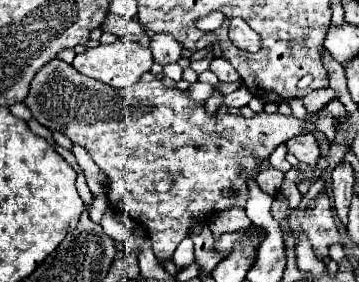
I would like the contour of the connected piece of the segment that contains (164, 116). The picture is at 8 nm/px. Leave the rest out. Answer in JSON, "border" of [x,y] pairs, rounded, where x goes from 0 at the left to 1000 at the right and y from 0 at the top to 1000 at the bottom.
{"border":[[[148,209],[103,252],[70,372],[114,443],[181,472],[203,507],[220,507],[248,535],[304,635],[298,699],[309,734],[359,762],[370,791],[404,805],[443,933],[476,918],[487,876],[526,833],[526,812],[571,791],[571,770],[588,755],[655,727],[682,734],[682,635],[716,621],[721,564],[744,564],[760,528],[799,493],[883,457],[866,422],[783,408],[777,394],[721,394],[694,422],[643,401],[616,415],[577,408],[571,365],[526,351],[499,309],[460,309],[432,266],[426,280],[393,273],[365,316],[343,316],[343,344],[331,344],[331,316],[226,266],[203,230],[170,209]]]}

